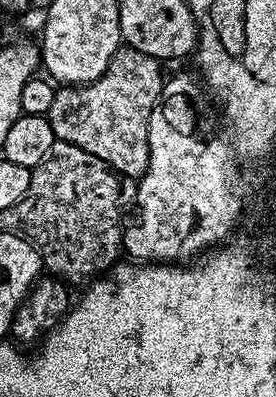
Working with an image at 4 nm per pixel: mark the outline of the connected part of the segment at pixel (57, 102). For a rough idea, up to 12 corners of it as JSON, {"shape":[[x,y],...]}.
{"shape":[[120,46],[101,78],[63,86],[55,139],[121,176],[149,166],[160,61]]}

